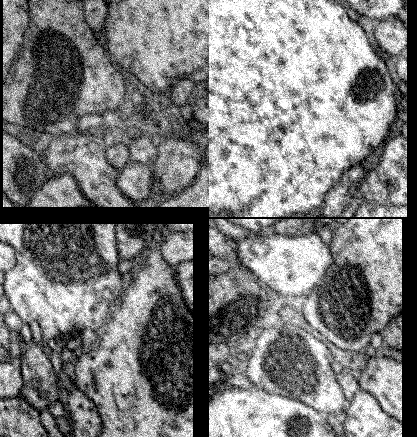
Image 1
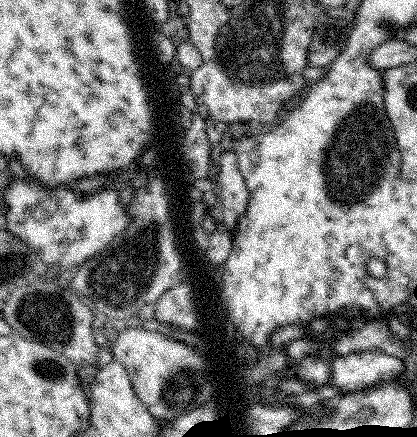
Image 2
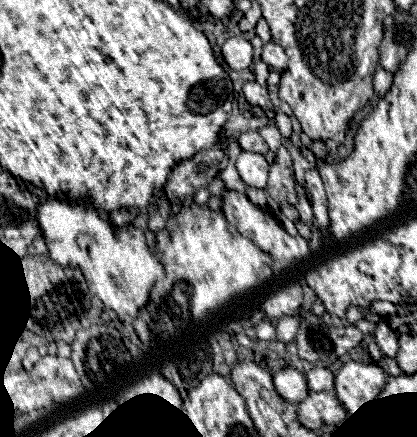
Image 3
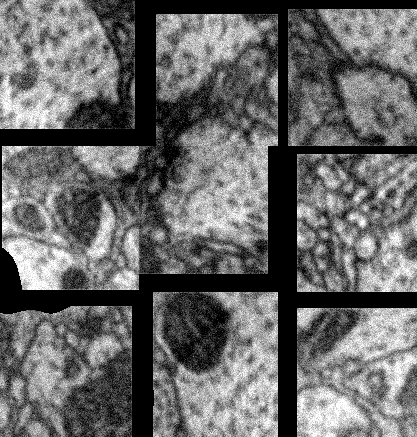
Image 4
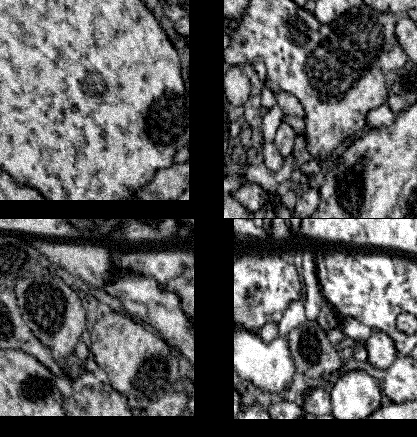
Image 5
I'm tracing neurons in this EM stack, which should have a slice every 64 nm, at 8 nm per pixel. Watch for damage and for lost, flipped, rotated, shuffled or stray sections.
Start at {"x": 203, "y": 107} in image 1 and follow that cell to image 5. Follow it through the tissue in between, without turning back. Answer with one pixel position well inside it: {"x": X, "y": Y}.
{"x": 382, "y": 353}

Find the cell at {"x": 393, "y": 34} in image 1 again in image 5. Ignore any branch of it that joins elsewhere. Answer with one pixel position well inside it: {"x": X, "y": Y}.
{"x": 238, "y": 90}

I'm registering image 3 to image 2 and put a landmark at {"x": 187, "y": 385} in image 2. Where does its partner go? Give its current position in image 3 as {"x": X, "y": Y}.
{"x": 193, "y": 363}

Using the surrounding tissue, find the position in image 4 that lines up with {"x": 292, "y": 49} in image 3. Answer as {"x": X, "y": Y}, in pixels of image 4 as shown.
{"x": 55, "y": 425}

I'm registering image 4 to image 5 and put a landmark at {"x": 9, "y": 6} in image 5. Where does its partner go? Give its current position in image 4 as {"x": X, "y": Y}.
{"x": 260, "y": 303}

